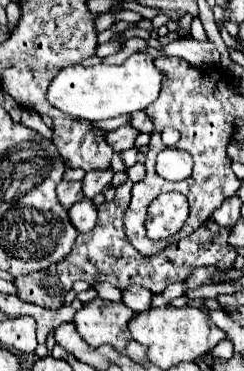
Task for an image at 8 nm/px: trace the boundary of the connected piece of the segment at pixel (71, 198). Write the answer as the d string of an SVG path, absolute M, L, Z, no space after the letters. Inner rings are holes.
M62 181L56 187L56 195L58 195L58 201L62 203L62 207L70 209L74 203L78 203L78 201L84 199L84 195L82 195L82 183L80 181Z

